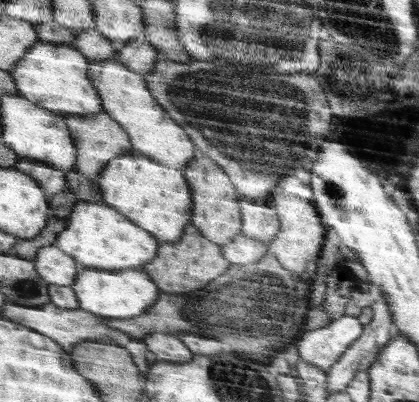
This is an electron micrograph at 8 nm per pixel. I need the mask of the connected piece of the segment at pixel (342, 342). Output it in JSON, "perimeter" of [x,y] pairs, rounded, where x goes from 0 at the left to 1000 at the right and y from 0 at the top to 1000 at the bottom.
{"perimeter":[[[826,781],[768,816],[728,826],[709,851],[714,891],[780,923],[864,833],[866,811],[852,799],[852,789]]]}

